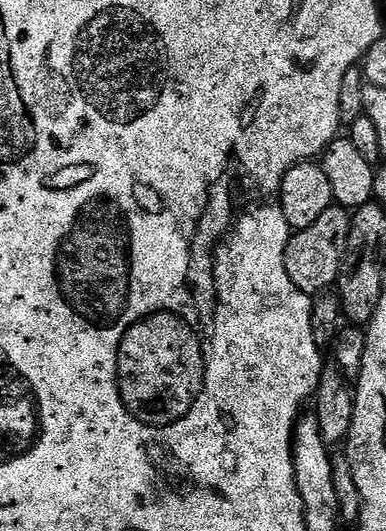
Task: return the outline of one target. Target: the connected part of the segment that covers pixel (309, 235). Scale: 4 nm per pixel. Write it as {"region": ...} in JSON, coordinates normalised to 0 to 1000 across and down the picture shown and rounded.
{"region":[[[865,388],[847,395],[824,414],[749,446],[738,499],[744,516],[754,516],[754,531],[795,556],[819,559],[834,550],[855,548],[883,520],[883,503],[894,497],[894,475],[904,467],[904,443],[915,409],[907,394]]]}

